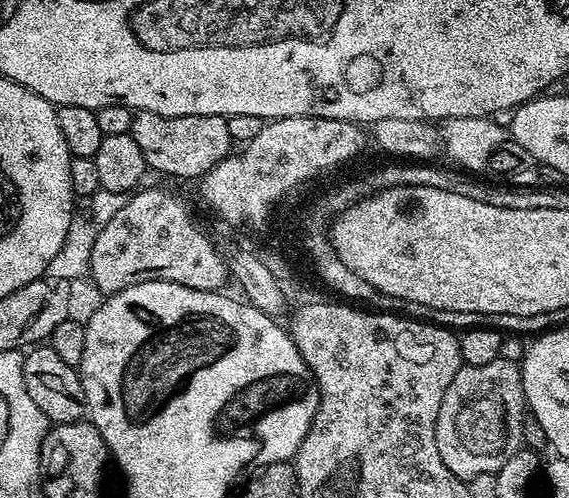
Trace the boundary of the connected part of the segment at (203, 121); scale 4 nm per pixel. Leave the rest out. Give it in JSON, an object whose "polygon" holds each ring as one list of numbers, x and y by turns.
{"polygon":[[136,111,131,136,137,141,141,153,145,153,145,161,152,172,176,175,179,179,198,180,233,151,229,125,222,115,165,117,161,113]]}

